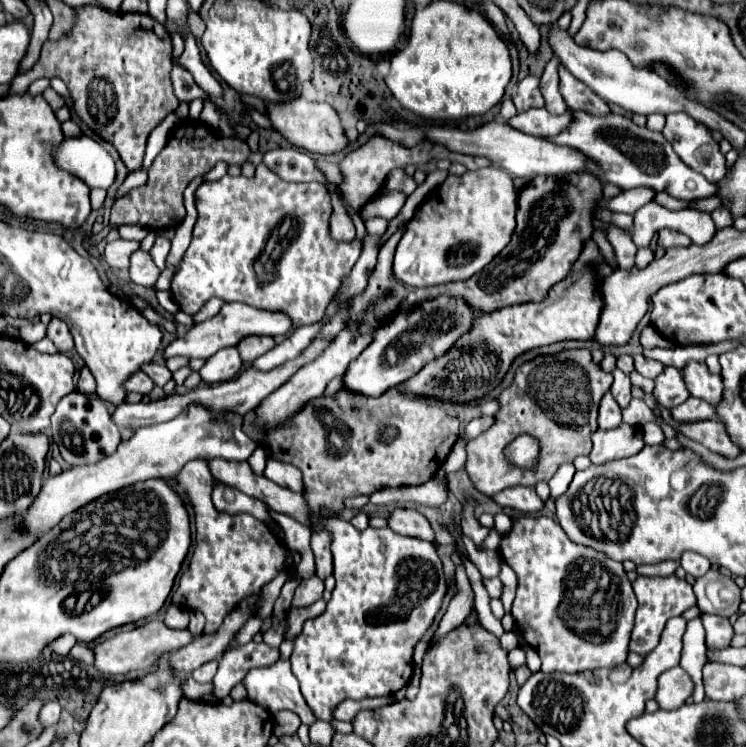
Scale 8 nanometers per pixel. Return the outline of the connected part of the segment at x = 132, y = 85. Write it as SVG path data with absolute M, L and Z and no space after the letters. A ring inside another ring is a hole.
M78 7L74 11L76 25L72 33L60 41L46 41L36 65L12 81L8 95L24 93L36 79L60 77L68 85L74 113L118 151L128 171L134 171L142 165L150 131L178 107L170 81L170 35L150 15L110 15L98 7Z

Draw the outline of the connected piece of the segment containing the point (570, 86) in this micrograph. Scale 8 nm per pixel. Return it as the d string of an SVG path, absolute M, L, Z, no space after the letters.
M560 65L558 73L560 73L560 93L570 109L582 109L592 115L610 113L608 103L596 93L592 93L592 89L588 89L588 85L584 85L580 79L572 77L572 73L564 69L564 65Z

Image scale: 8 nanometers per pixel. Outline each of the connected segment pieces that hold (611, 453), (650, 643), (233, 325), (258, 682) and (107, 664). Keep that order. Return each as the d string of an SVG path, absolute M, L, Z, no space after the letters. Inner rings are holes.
M620 423L616 429L598 429L592 435L594 449L590 451L590 461L602 465L614 459L624 459L636 455L644 447L642 429L638 425Z
M676 575L668 577L638 577L634 581L634 593L638 599L638 611L636 611L636 625L630 639L630 651L636 651L640 655L648 655L660 641L660 633L670 617L676 617L696 605L696 595L692 591L692 585L686 579L678 579Z
M226 303L220 313L204 323L196 323L184 337L174 339L164 351L162 357L170 359L170 357L188 357L188 359L208 359L212 357L212 353L216 353L218 349L224 347L236 347L240 339L248 337L248 335L268 335L268 337L286 337L290 335L292 323L284 313L268 313L268 311L260 311L242 303Z
M278 659L274 665L250 669L242 681L248 699L262 705L270 713L290 709L300 715L302 723L312 725L316 719L306 705L298 681L290 671L288 659Z
M148 619L144 625L140 625L132 631L116 633L114 637L110 637L98 645L92 645L94 667L104 675L126 675L130 671L146 671L146 669L154 667L154 663L158 661L158 657L162 653L184 647L184 645L188 645L188 641L192 641L192 635L188 631L176 631L176 629L166 627L160 619Z

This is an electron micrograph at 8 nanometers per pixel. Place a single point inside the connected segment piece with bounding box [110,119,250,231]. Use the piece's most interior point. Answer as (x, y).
(193, 148)

